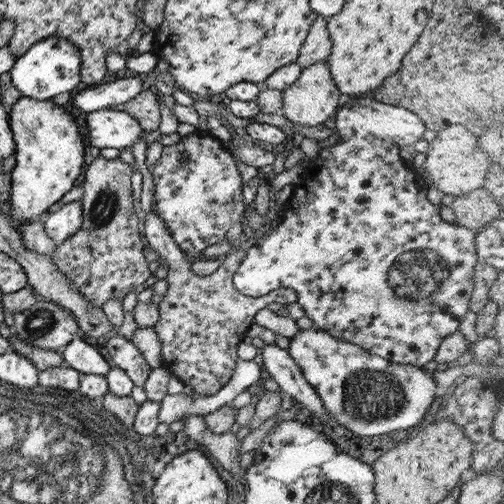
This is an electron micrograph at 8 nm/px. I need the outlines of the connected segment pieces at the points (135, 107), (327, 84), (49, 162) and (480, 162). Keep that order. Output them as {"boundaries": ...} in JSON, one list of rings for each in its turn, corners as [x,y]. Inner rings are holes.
{"boundaries":[[[[147,87],[137,97],[125,101],[123,105],[117,106],[121,112],[129,114],[137,120],[144,132],[155,131],[160,122],[159,106],[157,97],[147,90]]],[[[319,61],[306,66],[300,72],[299,78],[282,91],[281,109],[278,114],[292,124],[303,126],[303,128],[313,128],[313,126],[319,126],[333,118],[342,100],[341,94],[337,92],[337,88],[331,80],[328,62]]],[[[20,97],[8,114],[8,123],[15,142],[15,165],[10,170],[11,189],[9,219],[16,224],[27,224],[46,216],[48,207],[69,192],[82,174],[83,140],[79,125],[67,108],[53,104],[50,99],[35,100]]],[[[459,124],[436,132],[433,140],[428,143],[425,160],[421,166],[424,172],[429,173],[434,188],[438,188],[443,194],[457,197],[482,186],[483,176],[491,162],[489,156],[477,146],[477,142],[479,137],[469,133]]]]}

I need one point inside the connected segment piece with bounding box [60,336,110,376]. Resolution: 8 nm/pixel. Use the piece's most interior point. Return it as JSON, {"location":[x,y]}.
{"location":[78,354]}

